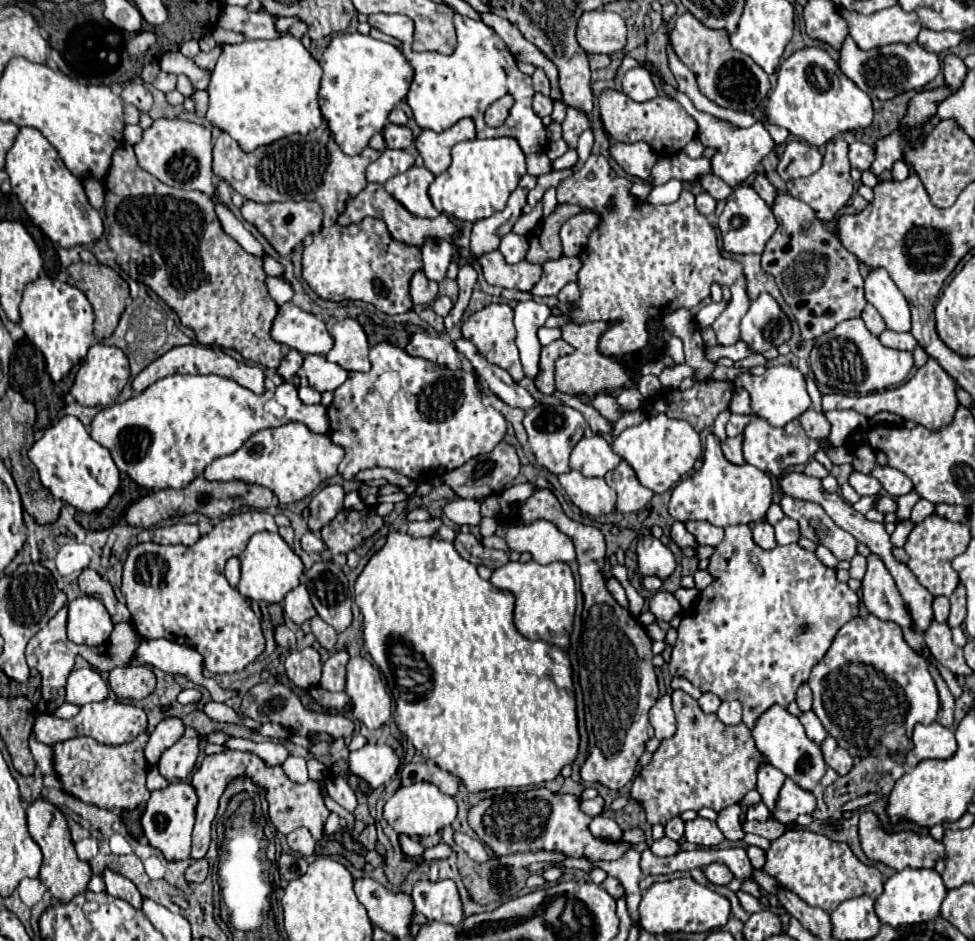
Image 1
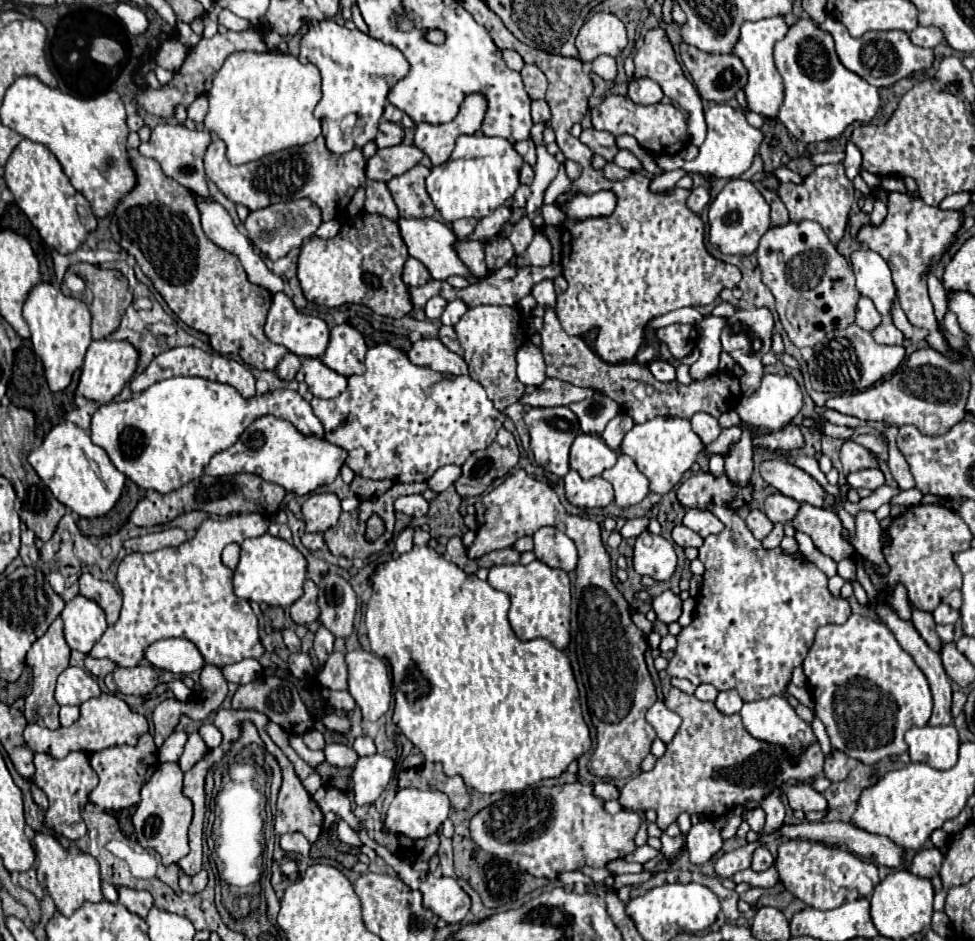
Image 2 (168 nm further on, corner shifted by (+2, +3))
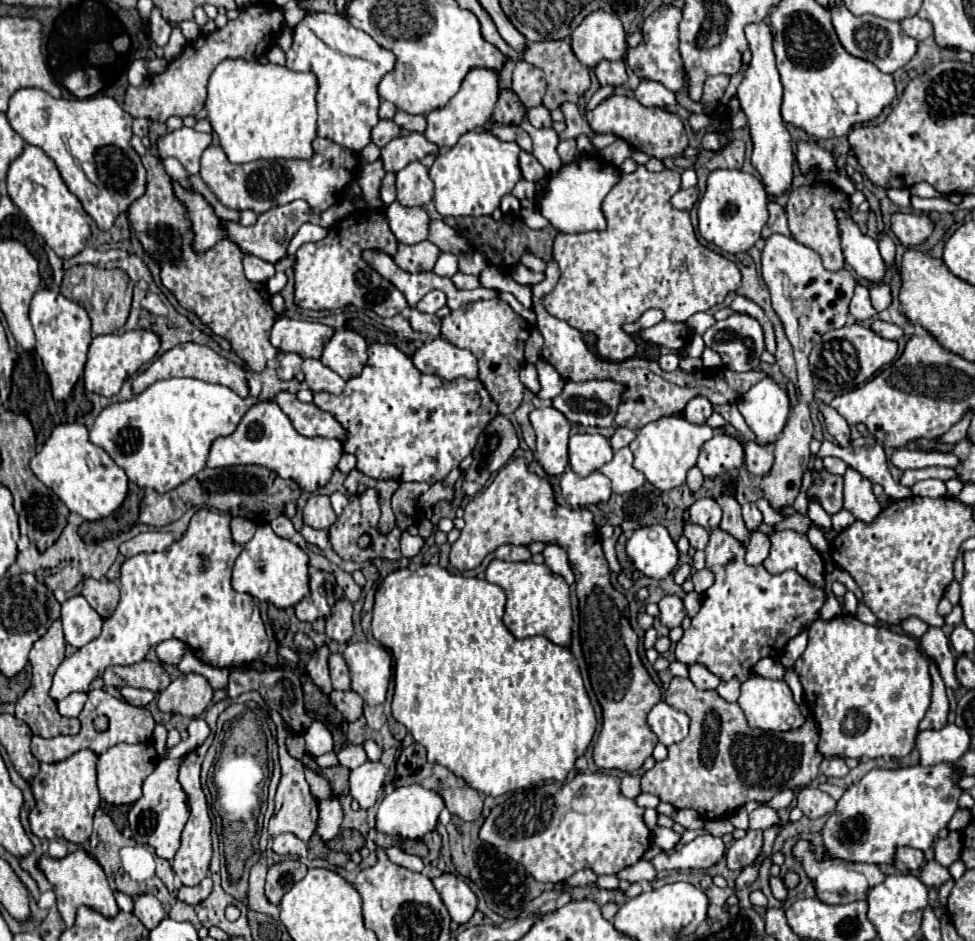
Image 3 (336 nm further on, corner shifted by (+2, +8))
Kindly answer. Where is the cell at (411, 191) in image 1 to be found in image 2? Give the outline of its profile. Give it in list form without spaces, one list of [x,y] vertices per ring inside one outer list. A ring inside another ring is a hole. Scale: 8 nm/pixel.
[[[416,164],[402,176],[396,176],[388,182],[402,218],[432,218],[432,214],[436,212],[424,186],[428,174],[430,170],[426,166]]]

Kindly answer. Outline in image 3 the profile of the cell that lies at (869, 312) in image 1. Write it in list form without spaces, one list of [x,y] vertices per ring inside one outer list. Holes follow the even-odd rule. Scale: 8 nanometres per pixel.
[[[856,285],[854,297],[850,301],[850,315],[856,321],[864,321],[864,319],[870,319],[876,315],[876,309],[870,303],[870,291],[864,285]]]

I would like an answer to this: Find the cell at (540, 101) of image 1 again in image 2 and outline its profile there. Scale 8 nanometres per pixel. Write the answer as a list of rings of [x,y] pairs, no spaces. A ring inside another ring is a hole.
[[[534,100],[532,102],[532,120],[534,120],[534,124],[538,124],[538,122],[546,124],[550,120],[550,108],[544,100]]]

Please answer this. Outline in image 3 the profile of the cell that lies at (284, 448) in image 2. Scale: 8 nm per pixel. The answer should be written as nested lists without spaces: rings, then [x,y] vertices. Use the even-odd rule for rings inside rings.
[[[258,403],[254,405],[244,419],[240,421],[238,429],[228,437],[218,437],[208,455],[208,467],[230,467],[230,465],[260,465],[274,473],[278,473],[282,479],[292,479],[298,483],[302,491],[316,491],[324,487],[344,449],[338,439],[322,439],[322,437],[304,437],[300,435],[286,413],[276,403]]]

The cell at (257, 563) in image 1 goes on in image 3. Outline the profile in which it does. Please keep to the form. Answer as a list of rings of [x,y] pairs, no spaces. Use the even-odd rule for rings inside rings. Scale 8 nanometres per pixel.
[[[268,523],[258,525],[254,537],[242,547],[236,559],[232,587],[238,593],[250,593],[258,601],[274,603],[278,609],[286,609],[304,599],[308,591],[308,555],[292,541],[278,537]]]

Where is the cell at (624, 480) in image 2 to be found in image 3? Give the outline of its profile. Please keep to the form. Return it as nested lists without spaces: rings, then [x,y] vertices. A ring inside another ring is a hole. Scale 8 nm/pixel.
[[[628,447],[616,451],[614,459],[610,463],[606,463],[600,469],[600,473],[604,473],[612,481],[612,491],[618,493],[618,495],[632,493],[646,483],[644,473],[640,473],[632,465],[632,451]]]

